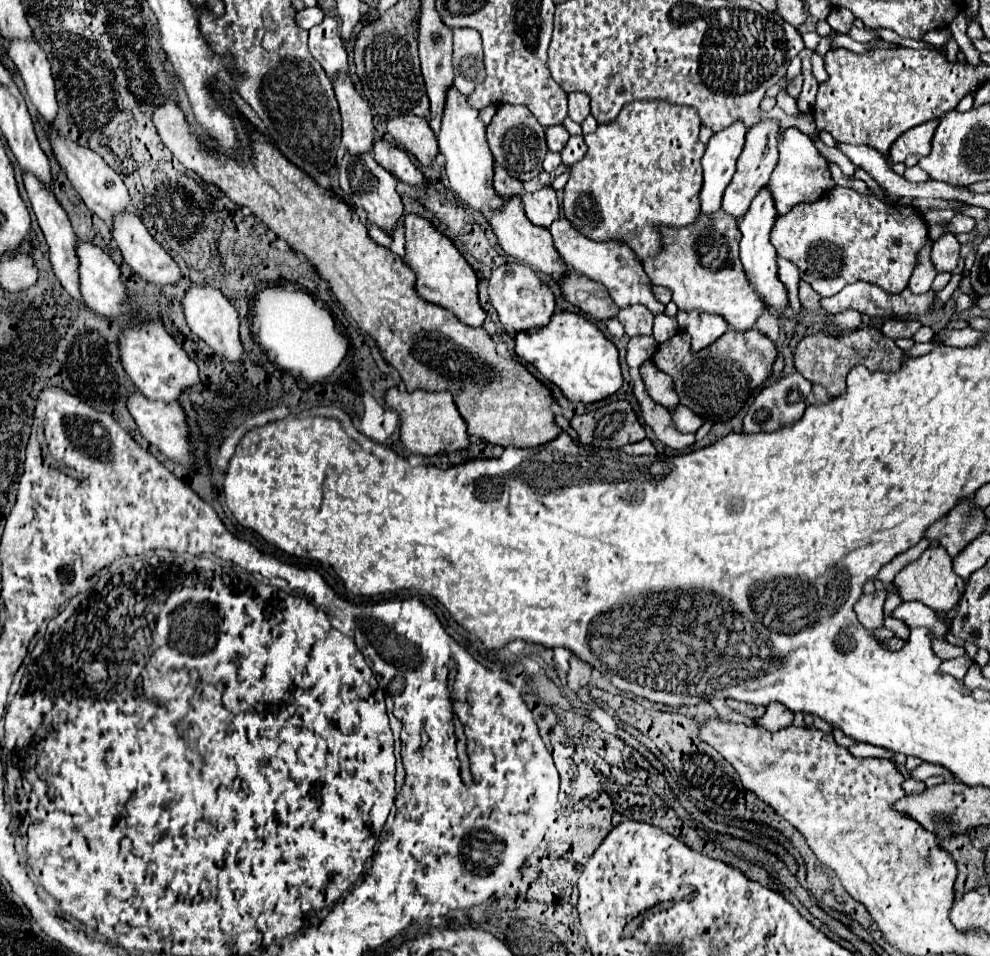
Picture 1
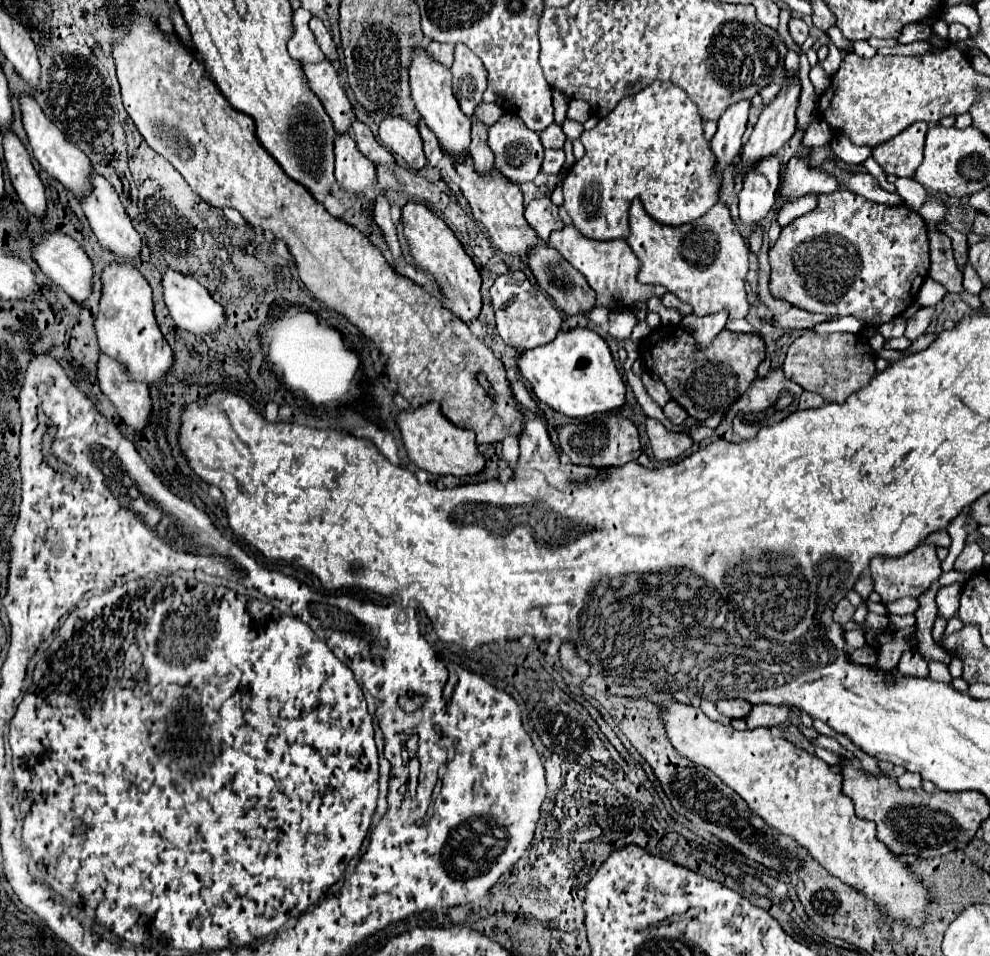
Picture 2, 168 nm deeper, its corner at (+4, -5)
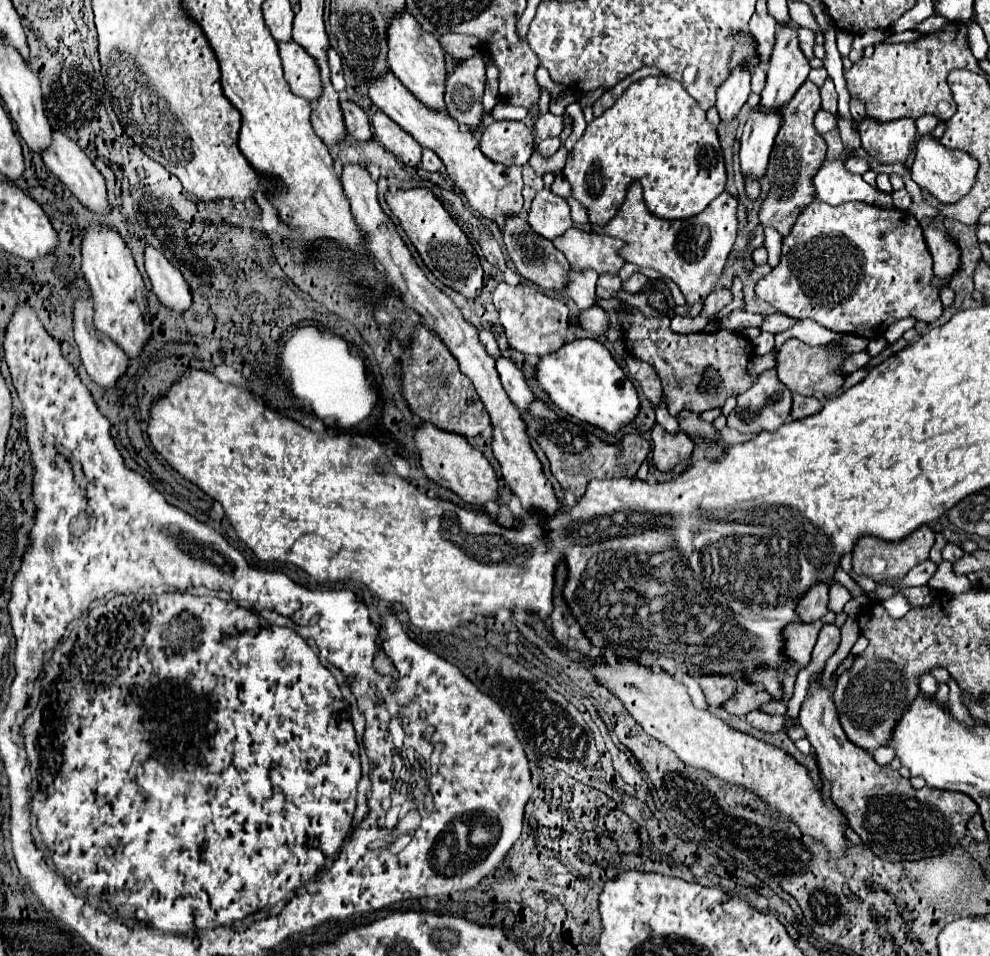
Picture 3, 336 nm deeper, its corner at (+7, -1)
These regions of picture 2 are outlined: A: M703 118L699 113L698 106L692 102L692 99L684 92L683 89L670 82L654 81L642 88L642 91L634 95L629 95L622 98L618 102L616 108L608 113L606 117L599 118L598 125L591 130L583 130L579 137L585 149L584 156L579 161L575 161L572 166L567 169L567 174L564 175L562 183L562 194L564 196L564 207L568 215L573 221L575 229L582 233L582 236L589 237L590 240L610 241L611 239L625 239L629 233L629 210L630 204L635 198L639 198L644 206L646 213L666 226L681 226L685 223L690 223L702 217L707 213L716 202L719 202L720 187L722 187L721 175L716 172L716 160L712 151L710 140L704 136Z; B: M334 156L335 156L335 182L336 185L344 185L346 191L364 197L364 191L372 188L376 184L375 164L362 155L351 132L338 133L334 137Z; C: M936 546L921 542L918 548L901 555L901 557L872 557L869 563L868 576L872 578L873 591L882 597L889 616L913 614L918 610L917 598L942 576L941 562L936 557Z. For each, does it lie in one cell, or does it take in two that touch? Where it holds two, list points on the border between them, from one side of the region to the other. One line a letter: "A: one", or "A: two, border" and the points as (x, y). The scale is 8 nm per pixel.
A: one
B: one
C: two, border (916, 598), (906, 595), (894, 601), (883, 603)

